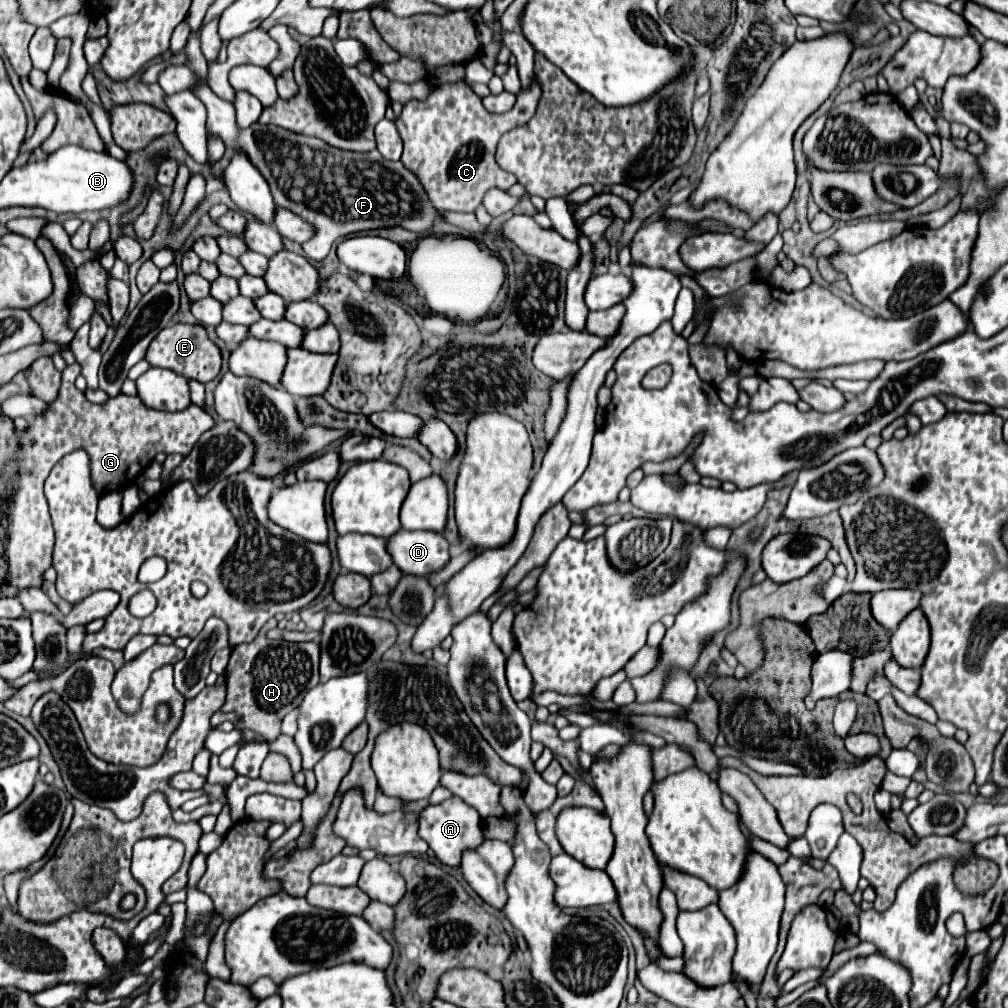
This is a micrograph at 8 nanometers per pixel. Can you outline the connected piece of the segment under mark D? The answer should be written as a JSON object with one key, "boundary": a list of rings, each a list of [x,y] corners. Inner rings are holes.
{"boundary":[[[398,531],[386,541],[388,555],[402,573],[428,575],[440,571],[450,555],[444,535],[434,531]]]}

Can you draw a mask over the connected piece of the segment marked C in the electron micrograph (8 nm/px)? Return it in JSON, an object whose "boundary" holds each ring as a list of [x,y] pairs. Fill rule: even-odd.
{"boundary":[[[466,83],[436,85],[424,101],[412,99],[404,103],[396,127],[404,141],[402,163],[410,169],[424,187],[430,203],[436,209],[450,209],[460,213],[474,213],[490,187],[510,189],[516,177],[498,167],[494,153],[500,137],[524,123],[534,115],[540,99],[538,83],[528,91],[520,91],[512,111],[492,115]]]}

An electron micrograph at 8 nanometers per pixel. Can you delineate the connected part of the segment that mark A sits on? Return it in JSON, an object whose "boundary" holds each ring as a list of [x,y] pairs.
{"boundary":[[[450,797],[438,805],[428,805],[426,809],[420,811],[420,837],[436,853],[440,863],[448,867],[460,867],[462,853],[480,847],[484,841],[482,817],[474,807],[466,805],[462,799]]]}

